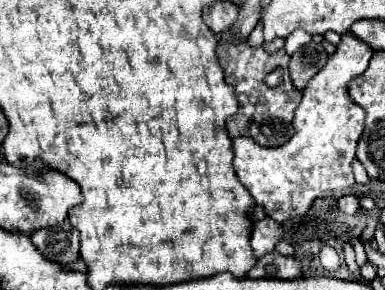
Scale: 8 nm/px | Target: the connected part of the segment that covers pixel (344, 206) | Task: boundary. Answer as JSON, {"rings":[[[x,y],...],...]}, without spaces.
{"rings":[[[346,194],[338,200],[338,208],[346,214],[356,214],[356,210],[360,208],[360,198],[356,194]]]}

